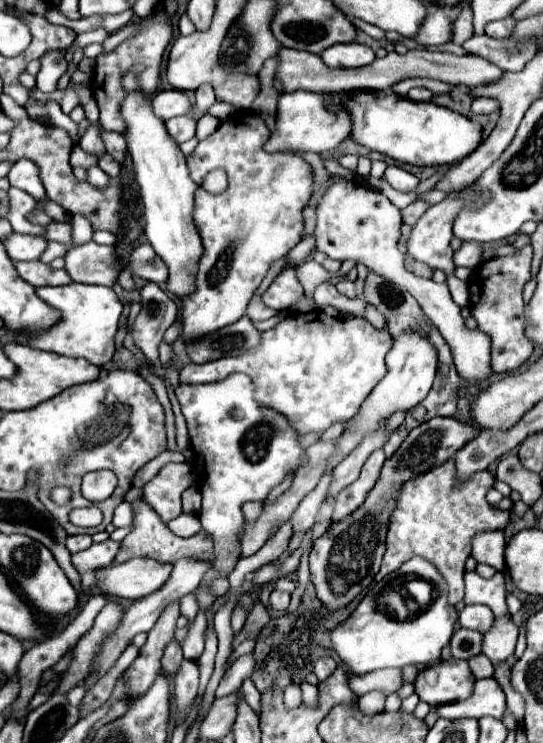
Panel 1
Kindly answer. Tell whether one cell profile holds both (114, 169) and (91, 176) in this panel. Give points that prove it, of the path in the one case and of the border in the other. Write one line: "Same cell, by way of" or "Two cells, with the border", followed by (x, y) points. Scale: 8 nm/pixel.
Two cells, with the border (97, 165), (106, 174), (108, 174), (110, 178)

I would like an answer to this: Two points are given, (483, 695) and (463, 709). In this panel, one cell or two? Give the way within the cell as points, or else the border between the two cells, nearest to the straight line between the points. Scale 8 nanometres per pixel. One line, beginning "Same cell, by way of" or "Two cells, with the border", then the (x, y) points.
Same cell, by way of (476, 708)

